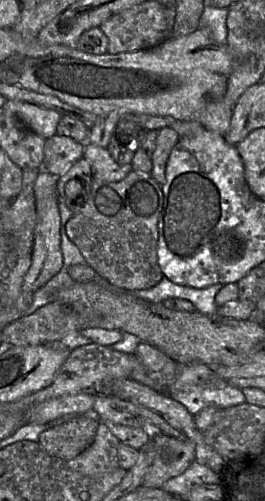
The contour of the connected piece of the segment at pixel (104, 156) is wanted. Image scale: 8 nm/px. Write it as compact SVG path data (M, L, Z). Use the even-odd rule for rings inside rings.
M94 144L84 145L83 157L91 165L92 176L104 181L122 180L132 170L131 163L119 164L107 148Z

